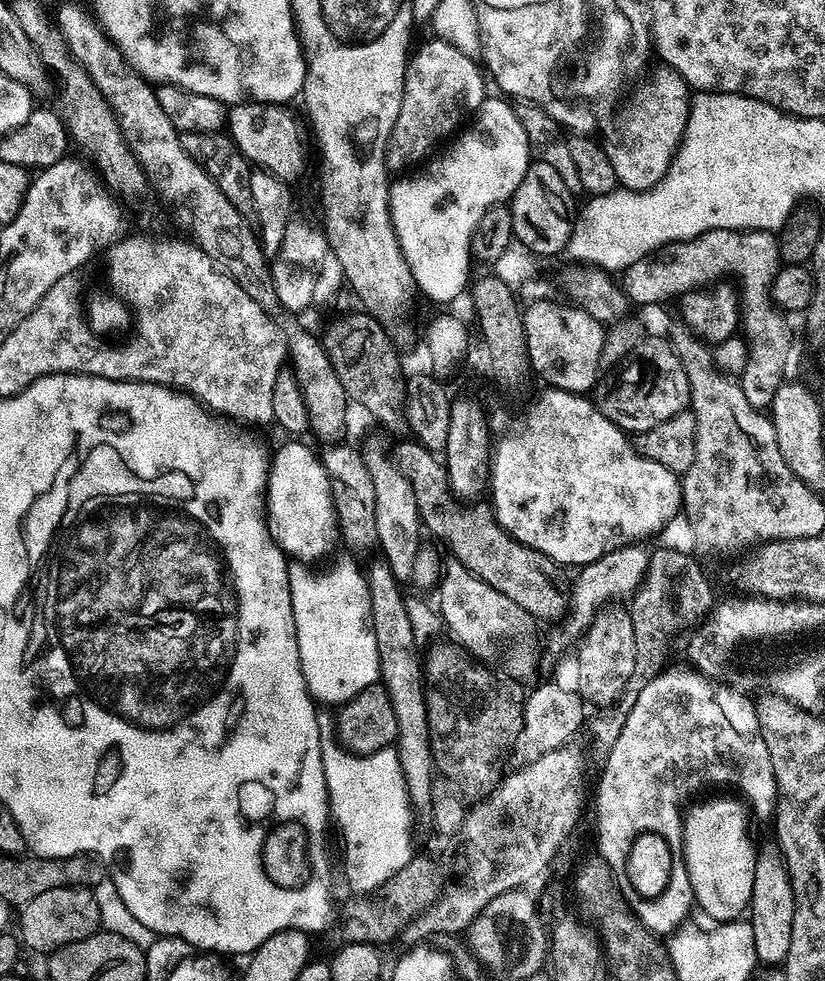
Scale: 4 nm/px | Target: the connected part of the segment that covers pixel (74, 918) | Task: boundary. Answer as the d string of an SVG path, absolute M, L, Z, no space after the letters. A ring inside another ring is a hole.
M91 887L60 888L49 890L26 902L19 909L20 932L18 936L25 945L36 952L51 954L79 940L90 938L101 931L99 906ZM28 943L28 944L27 944Z

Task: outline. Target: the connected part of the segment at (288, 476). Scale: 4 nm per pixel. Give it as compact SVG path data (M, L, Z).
M292 438L289 444L281 446L270 460L268 472L268 490L266 493L266 519L272 536L289 557L300 556L315 540L324 539L328 531L337 523L336 505L332 502L332 487L328 481L328 471L324 468L323 459L308 444L300 444L299 439Z

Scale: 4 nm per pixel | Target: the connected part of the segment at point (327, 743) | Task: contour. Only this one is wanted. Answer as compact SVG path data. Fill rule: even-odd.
M320 716L320 749L322 766L328 787L331 813L340 826L344 839L344 876L356 894L372 894L414 855L412 849L412 812L414 805L408 797L408 783L402 770L399 751L383 748L372 754L359 756L341 746L334 736L334 720Z

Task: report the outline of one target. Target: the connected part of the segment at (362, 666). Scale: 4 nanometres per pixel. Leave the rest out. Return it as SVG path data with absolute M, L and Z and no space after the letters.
M340 556L325 572L289 571L288 581L298 658L308 692L321 705L343 706L366 690L366 686L380 680L368 577L350 557Z

